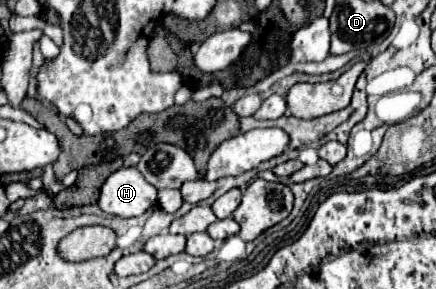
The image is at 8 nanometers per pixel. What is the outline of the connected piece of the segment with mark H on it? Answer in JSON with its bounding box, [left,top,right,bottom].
[98,168,158,218]

